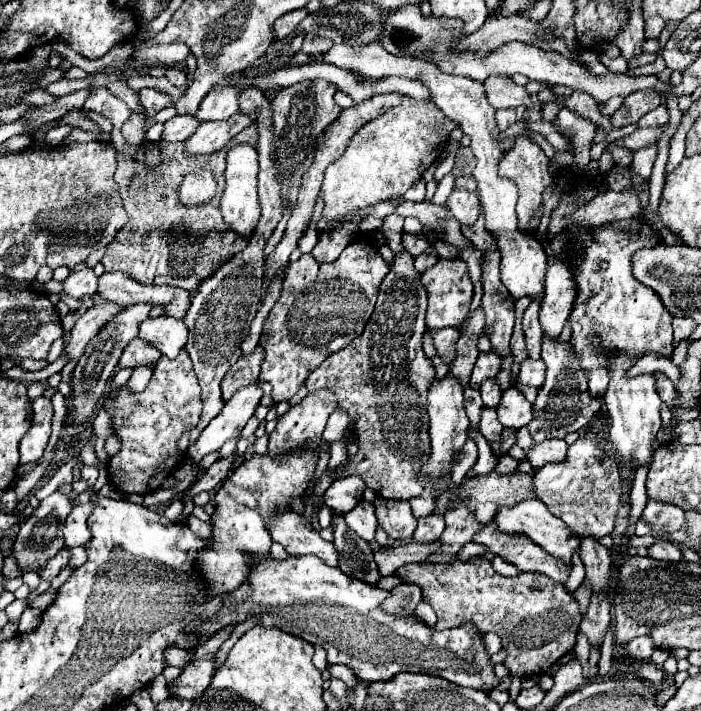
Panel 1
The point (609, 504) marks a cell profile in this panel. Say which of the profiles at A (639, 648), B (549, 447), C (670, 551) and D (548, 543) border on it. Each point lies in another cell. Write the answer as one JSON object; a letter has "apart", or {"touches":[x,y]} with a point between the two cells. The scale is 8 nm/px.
{"A":"apart","B":{"touches":[554,462]},"C":"apart","D":{"touches":[557,516]}}

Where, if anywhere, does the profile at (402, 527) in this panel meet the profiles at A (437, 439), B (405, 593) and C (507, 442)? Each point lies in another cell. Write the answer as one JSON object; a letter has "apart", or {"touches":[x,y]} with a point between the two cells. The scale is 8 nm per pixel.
{"A":{"touches":[412,511]},"B":"apart","C":"apart"}

